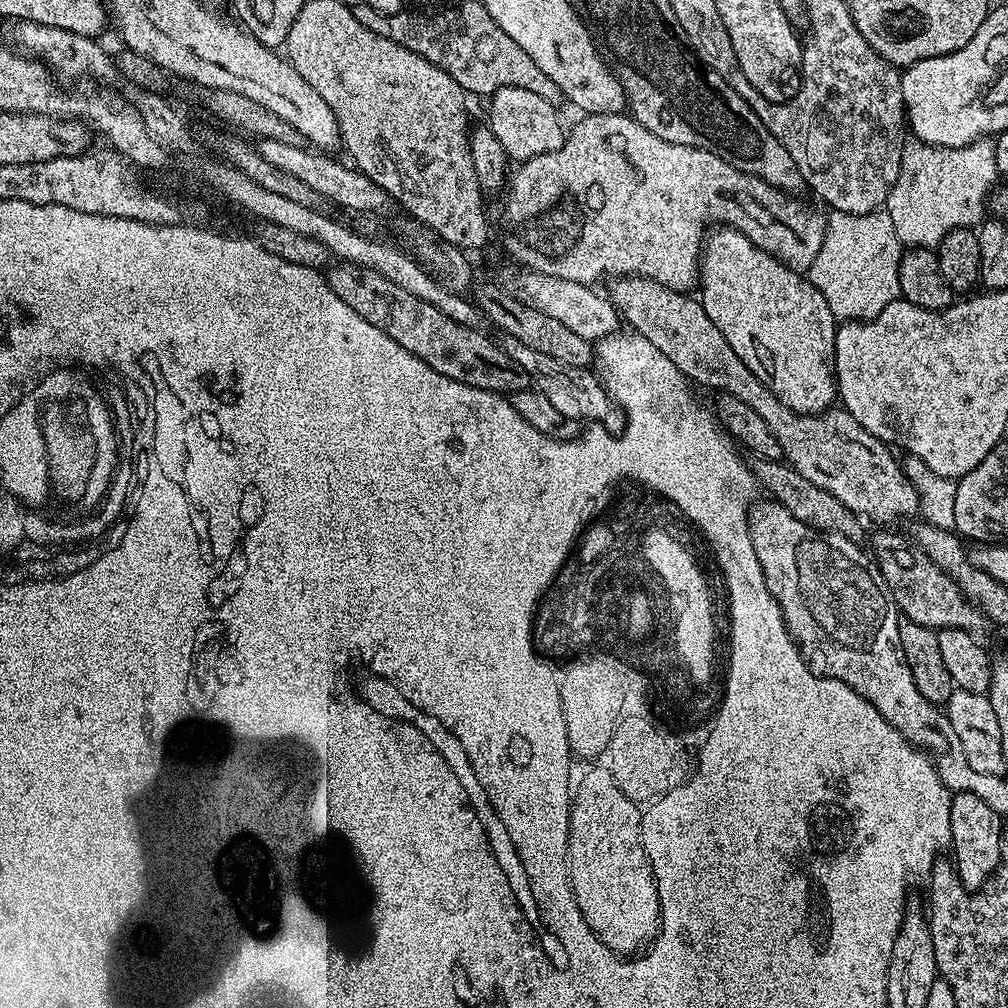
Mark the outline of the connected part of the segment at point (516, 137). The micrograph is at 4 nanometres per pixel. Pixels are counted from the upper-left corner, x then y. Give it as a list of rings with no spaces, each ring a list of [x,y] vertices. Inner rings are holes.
[[[506,86],[493,92],[487,104],[487,127],[491,128],[498,142],[502,142],[506,154],[513,161],[523,162],[535,156],[550,154],[564,145],[566,128],[560,125],[557,105],[546,102],[546,98],[518,86]]]

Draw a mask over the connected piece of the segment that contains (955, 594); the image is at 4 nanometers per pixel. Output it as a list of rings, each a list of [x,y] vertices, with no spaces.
[[[876,530],[872,536],[871,555],[884,579],[884,586],[903,619],[913,620],[927,628],[966,628],[977,630],[986,624],[986,617],[975,604],[969,602],[959,586],[928,555],[913,547],[904,536],[892,530]]]

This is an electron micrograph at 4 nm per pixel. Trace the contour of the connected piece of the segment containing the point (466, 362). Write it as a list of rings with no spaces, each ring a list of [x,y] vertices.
[[[336,262],[327,269],[326,279],[330,290],[334,290],[334,294],[338,294],[338,298],[342,298],[342,302],[346,302],[346,306],[350,306],[350,310],[354,310],[362,318],[366,318],[366,322],[370,322],[370,326],[378,326],[378,330],[382,330],[382,334],[394,338],[394,342],[398,342],[398,346],[402,346],[402,350],[410,350],[410,354],[414,354],[414,358],[426,362],[426,366],[430,366],[430,370],[438,370],[438,374],[446,374],[446,378],[454,378],[454,382],[462,382],[466,386],[486,390],[490,394],[511,394],[529,387],[530,381],[526,370],[522,370],[522,366],[518,366],[518,362],[514,362],[514,358],[510,358],[510,354],[506,354],[504,347],[497,341],[495,344],[484,333],[484,330],[467,328],[454,322],[454,318],[446,318],[446,314],[442,314],[442,310],[430,306],[430,302],[422,302],[422,298],[414,298],[414,294],[402,290],[402,286],[394,286],[394,282],[390,282],[390,278],[382,278],[382,274],[369,268],[359,268],[356,264]]]

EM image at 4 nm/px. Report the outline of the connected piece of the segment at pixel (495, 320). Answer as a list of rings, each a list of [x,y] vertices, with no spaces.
[[[477,283],[474,288],[474,303],[484,313],[487,323],[497,324],[504,336],[513,336],[522,342],[522,346],[530,346],[530,350],[538,350],[538,354],[546,354],[557,362],[566,362],[566,366],[578,366],[588,368],[594,360],[593,341],[581,338],[574,334],[574,330],[568,329],[563,322],[550,318],[550,314],[542,314],[542,310],[534,310],[534,306],[526,306],[526,302],[518,302],[501,288],[499,283]]]

